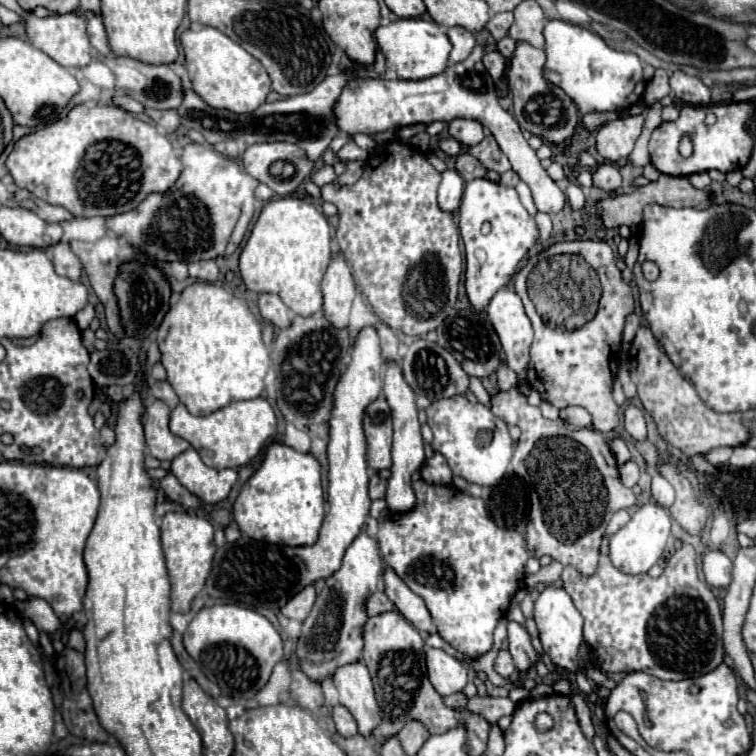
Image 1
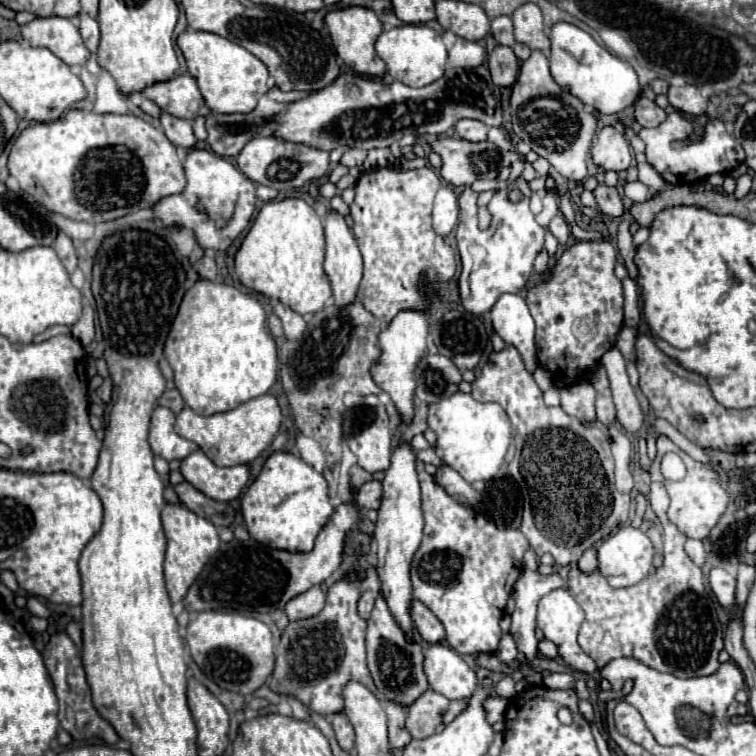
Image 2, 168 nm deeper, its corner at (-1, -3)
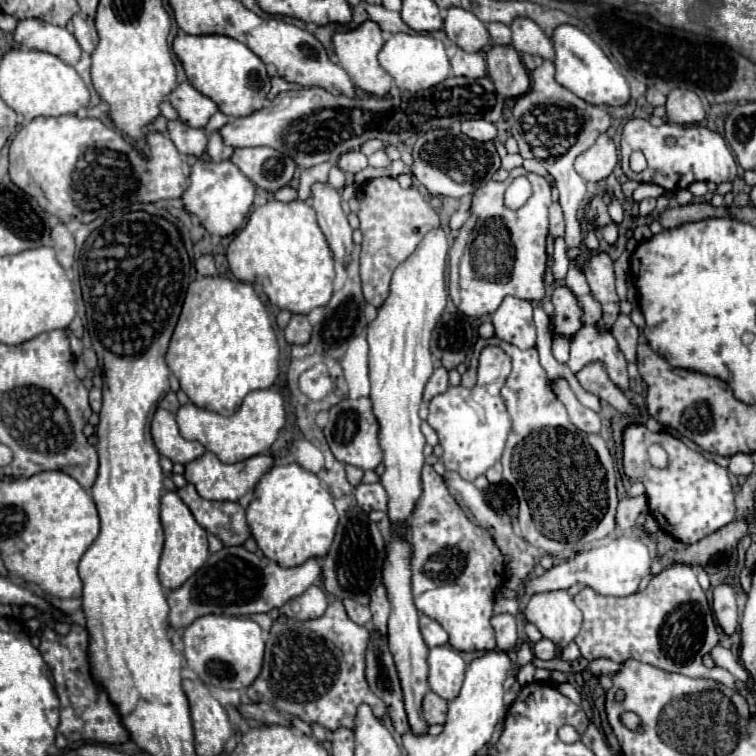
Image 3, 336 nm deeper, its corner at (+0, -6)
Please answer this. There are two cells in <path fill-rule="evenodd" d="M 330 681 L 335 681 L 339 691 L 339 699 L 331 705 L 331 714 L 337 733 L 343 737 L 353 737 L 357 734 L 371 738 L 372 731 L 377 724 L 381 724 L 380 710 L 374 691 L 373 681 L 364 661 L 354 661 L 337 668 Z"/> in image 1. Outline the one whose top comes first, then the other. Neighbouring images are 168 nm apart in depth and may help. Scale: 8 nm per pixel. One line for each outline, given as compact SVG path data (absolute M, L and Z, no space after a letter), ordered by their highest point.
M354 661L337 668L330 681L335 681L335 687L339 691L338 704L344 705L350 711L354 719L357 720L358 734L371 738L372 731L377 724L381 724L380 710L374 691L373 681L367 665L364 661Z
M334 703L331 705L331 714L337 733L343 737L353 737L358 734L357 720L354 719L350 711L344 705Z

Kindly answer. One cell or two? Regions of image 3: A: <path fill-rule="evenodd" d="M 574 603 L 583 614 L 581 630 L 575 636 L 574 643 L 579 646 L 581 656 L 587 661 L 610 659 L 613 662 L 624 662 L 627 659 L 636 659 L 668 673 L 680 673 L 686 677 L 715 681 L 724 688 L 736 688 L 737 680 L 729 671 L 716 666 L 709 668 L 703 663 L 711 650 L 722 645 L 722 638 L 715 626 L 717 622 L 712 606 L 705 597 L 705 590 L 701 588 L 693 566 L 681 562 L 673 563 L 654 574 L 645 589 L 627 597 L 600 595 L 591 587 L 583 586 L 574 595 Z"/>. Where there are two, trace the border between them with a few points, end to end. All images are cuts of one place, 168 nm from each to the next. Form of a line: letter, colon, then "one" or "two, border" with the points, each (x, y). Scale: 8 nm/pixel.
A: one

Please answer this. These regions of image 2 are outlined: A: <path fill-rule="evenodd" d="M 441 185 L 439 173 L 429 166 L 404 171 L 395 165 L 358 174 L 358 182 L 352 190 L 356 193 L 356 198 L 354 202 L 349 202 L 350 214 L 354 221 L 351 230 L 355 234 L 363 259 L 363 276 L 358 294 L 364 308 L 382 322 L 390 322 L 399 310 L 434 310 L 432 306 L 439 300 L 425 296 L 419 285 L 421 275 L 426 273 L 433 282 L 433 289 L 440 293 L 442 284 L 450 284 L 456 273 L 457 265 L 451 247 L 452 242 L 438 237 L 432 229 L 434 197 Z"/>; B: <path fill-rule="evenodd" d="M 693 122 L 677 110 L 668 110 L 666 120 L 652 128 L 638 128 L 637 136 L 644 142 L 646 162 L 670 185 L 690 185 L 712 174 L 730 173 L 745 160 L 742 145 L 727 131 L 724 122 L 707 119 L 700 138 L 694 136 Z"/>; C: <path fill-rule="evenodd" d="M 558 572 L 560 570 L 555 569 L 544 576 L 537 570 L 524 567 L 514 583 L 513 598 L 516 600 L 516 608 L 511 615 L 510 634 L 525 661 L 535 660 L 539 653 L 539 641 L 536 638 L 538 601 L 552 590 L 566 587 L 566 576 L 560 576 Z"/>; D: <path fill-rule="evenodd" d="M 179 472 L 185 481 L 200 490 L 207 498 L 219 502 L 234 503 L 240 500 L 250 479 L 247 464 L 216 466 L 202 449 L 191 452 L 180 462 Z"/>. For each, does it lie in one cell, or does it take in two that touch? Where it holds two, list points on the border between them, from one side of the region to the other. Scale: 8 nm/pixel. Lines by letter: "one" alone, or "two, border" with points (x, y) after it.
A: one
B: one
C: one
D: one

